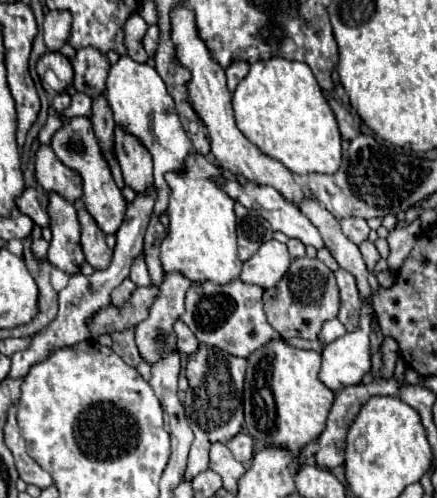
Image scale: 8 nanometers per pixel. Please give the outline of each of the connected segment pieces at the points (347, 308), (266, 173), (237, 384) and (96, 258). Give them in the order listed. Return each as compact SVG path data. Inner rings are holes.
M341 268L335 272L335 278L337 278L339 294L341 294L339 320L343 322L343 326L347 330L355 330L357 322L359 322L359 310L361 310L361 298L359 298L357 286L355 286L355 278Z
M187 4L177 6L171 10L171 38L175 42L177 48L177 58L179 62L191 70L191 82L189 82L189 96L191 96L191 104L195 108L195 112L199 114L199 118L205 122L209 136L211 136L211 156L231 174L239 174L245 176L249 182L255 184L267 184L273 186L285 200L293 202L295 206L299 206L303 200L307 200L309 196L305 194L305 190L295 182L293 174L277 160L265 156L263 152L257 150L257 146L253 146L237 128L235 124L235 116L233 116L233 108L231 108L231 94L227 90L225 84L225 72L219 64L215 64L211 60L211 54L207 50L207 46L201 42L201 38L197 36L195 30L195 20L193 20L193 12L187 8Z
M199 344L197 352L189 356L185 374L189 388L185 392L185 414L187 422L195 434L189 452L189 464L185 470L185 480L191 482L197 474L209 468L209 448L213 442L229 442L243 426L243 380L247 370L247 358L231 356L219 348Z
M81 200L75 204L79 224L81 224L81 248L85 254L85 260L95 268L95 270L105 270L111 262L111 248L105 244L105 234L93 220L93 216L85 210Z

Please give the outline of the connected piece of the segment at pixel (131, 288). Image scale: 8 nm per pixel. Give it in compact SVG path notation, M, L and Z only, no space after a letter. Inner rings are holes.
M125 278L113 292L111 292L111 304L113 306L117 306L117 308L121 308L123 304L127 304L127 300L131 298L131 292L135 292L135 284L129 280L129 278Z

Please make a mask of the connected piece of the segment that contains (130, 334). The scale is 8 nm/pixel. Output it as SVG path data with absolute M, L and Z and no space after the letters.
M135 326L123 330L123 332L109 332L113 340L113 352L117 352L129 366L137 366L141 356L139 350L135 348Z

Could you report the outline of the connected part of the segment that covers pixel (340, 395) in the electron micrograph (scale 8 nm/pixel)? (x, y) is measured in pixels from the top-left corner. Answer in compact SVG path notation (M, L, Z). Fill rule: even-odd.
M395 378L377 380L377 382L371 382L371 384L355 384L355 386L347 386L343 390L339 390L335 394L335 404L333 404L333 408L329 412L327 426L319 436L319 450L315 454L317 464L327 466L327 468L329 466L341 466L345 462L345 436L347 436L347 430L349 430L351 422L355 420L355 416L359 414L361 406L373 396L397 396L397 394L399 394L399 386L397 386Z

